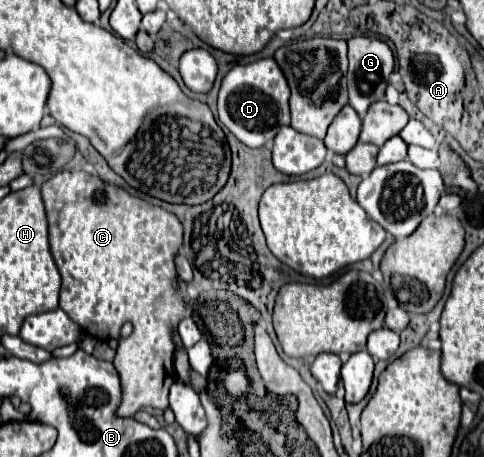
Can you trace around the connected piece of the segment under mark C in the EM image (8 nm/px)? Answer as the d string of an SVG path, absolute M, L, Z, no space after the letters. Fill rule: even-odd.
M60 171L42 185L50 227L50 249L62 275L60 309L66 311L86 333L98 339L116 339L118 351L114 367L122 379L122 405L118 415L134 417L142 407L168 407L168 391L176 381L172 367L174 339L172 333L180 319L192 315L186 295L186 283L176 273L176 255L182 247L184 227L180 219L156 205L132 197L126 189L102 181L86 171ZM130 321L134 331L130 337L120 337L122 325Z

